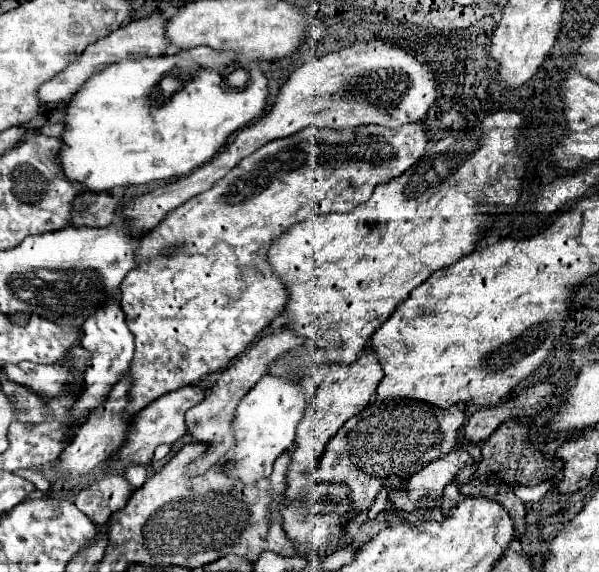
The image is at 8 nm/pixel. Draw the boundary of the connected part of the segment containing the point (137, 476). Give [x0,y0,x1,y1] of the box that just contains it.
[125,464,147,488]

